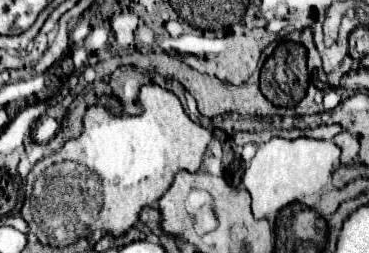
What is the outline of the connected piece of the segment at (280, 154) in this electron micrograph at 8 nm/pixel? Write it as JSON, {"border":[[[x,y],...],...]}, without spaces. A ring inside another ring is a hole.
{"border":[[[273,137],[267,143],[257,147],[257,155],[245,169],[241,185],[249,191],[253,199],[255,219],[273,221],[275,215],[293,201],[305,201],[327,187],[331,181],[335,165],[339,165],[341,149],[333,141],[313,141],[313,139],[277,139]]]}

